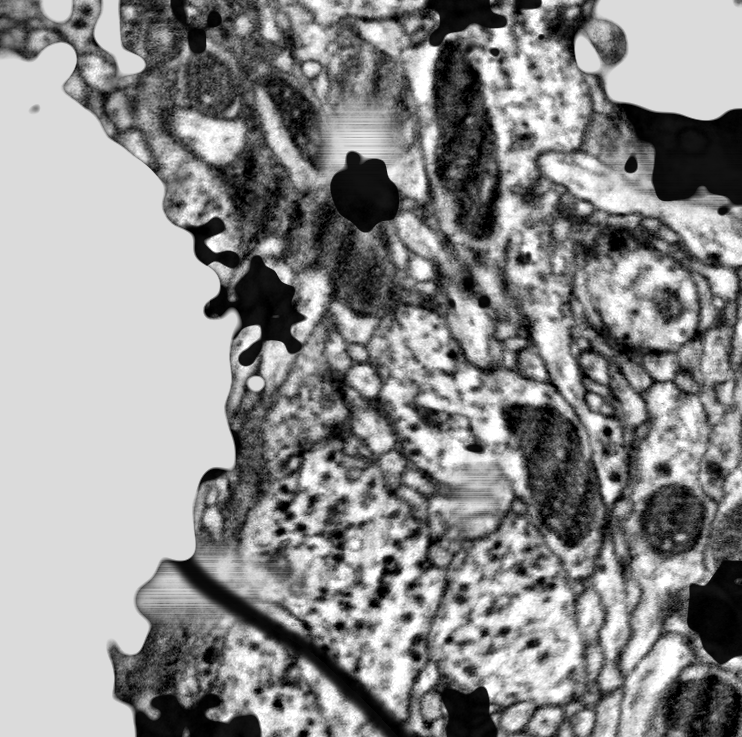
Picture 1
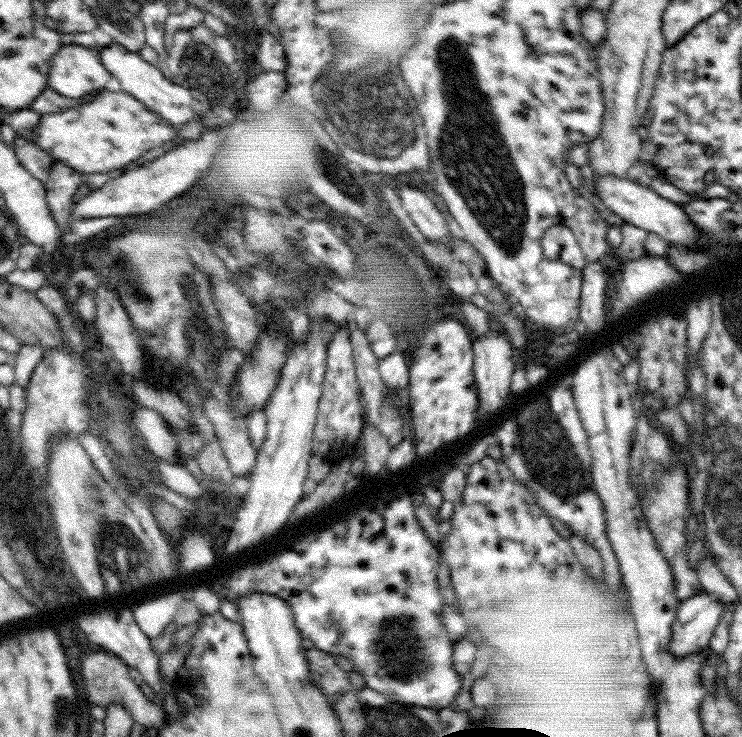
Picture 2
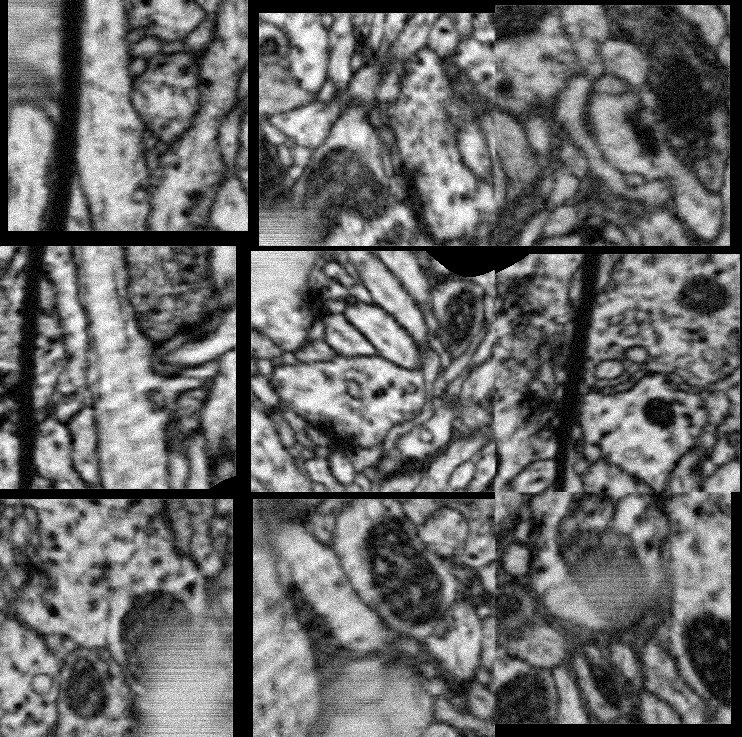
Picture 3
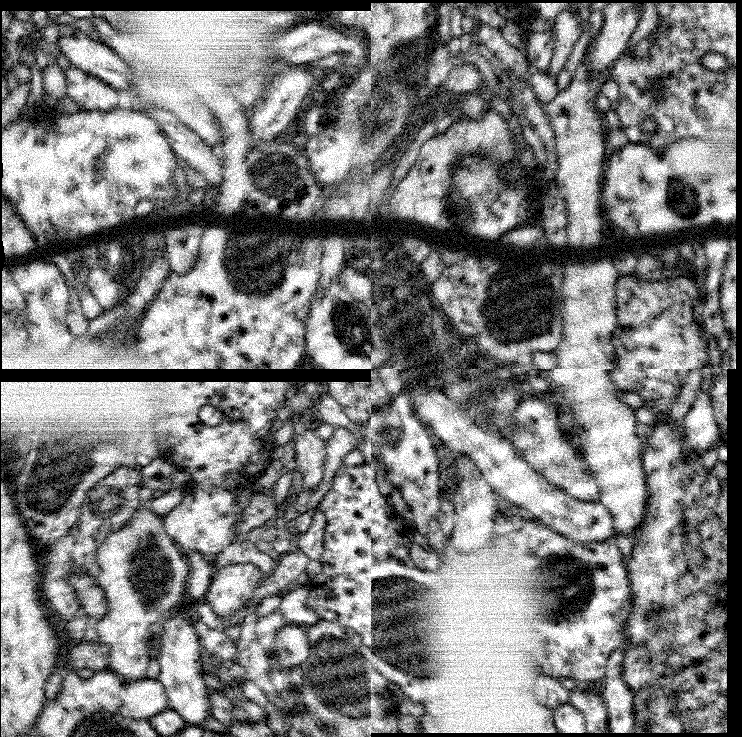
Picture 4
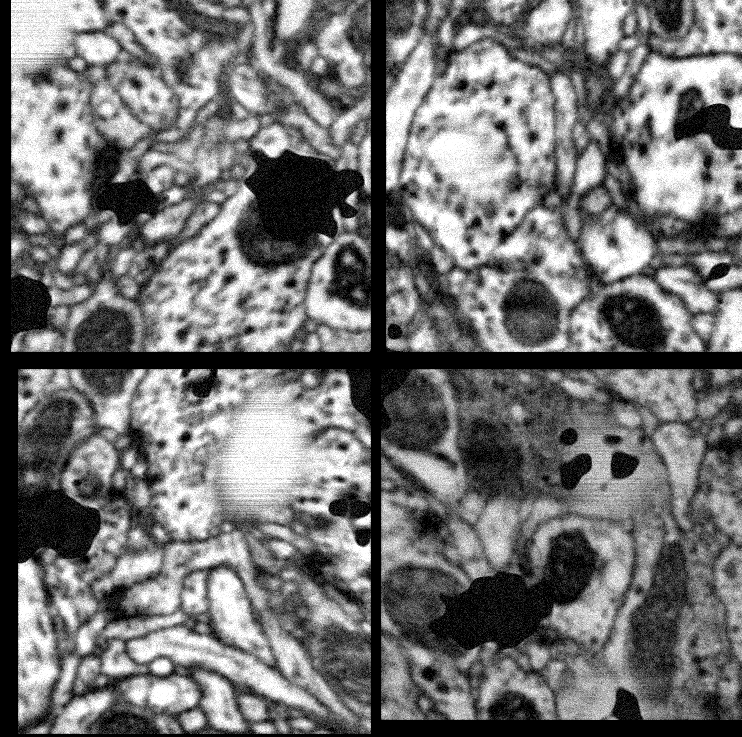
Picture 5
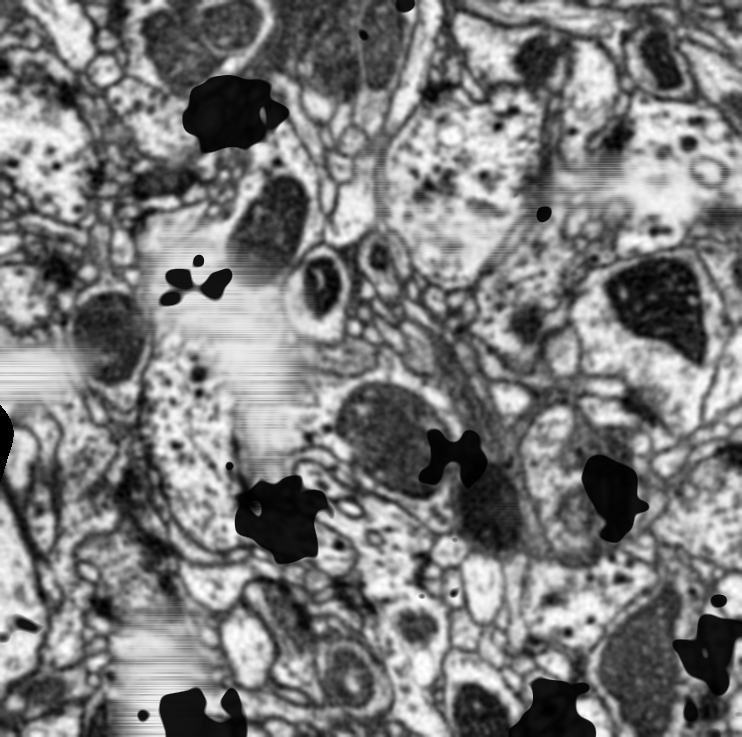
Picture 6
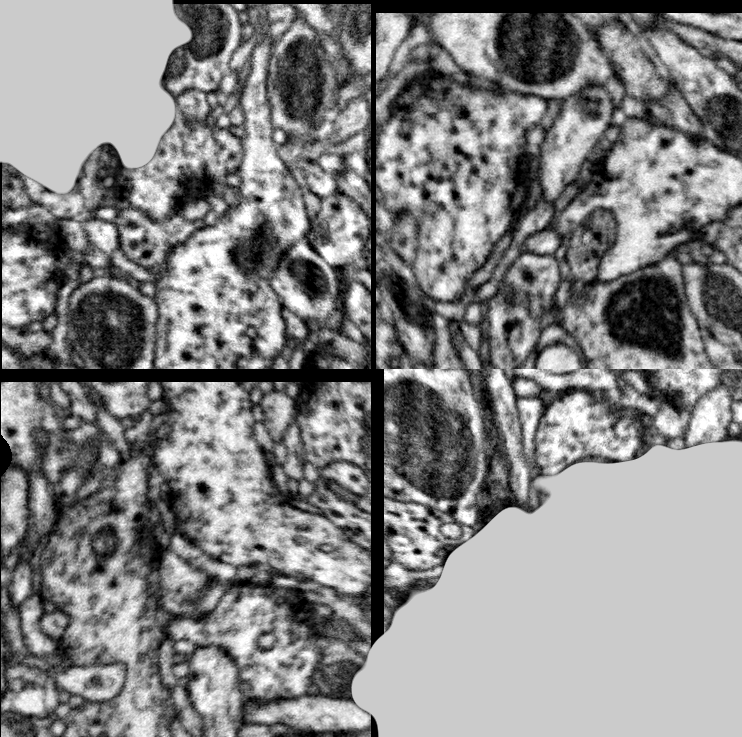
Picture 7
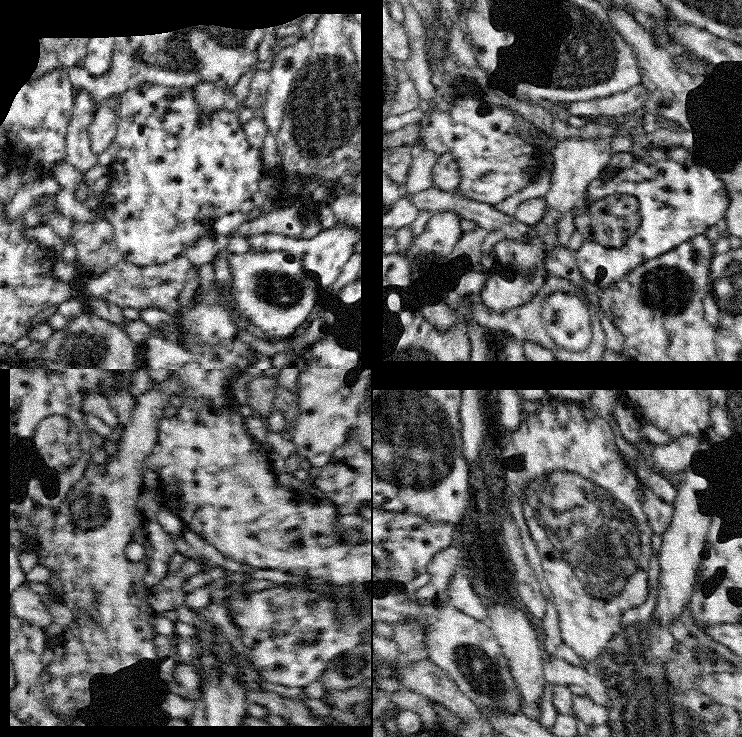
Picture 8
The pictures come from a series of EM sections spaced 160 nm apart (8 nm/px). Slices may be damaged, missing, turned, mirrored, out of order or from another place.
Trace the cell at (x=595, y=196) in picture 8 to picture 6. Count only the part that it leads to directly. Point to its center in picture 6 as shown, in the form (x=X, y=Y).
(x=660, y=137)

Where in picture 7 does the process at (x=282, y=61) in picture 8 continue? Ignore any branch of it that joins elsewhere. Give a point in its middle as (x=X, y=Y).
(x=222, y=319)

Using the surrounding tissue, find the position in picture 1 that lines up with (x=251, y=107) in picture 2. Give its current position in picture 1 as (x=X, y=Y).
(x=251, y=95)

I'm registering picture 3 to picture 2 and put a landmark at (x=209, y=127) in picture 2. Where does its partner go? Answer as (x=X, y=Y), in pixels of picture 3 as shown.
(x=463, y=397)

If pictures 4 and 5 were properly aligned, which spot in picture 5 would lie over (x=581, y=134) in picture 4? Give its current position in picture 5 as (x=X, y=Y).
(x=593, y=66)

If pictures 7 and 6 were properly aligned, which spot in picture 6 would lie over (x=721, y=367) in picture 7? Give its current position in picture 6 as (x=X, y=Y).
(x=734, y=345)

